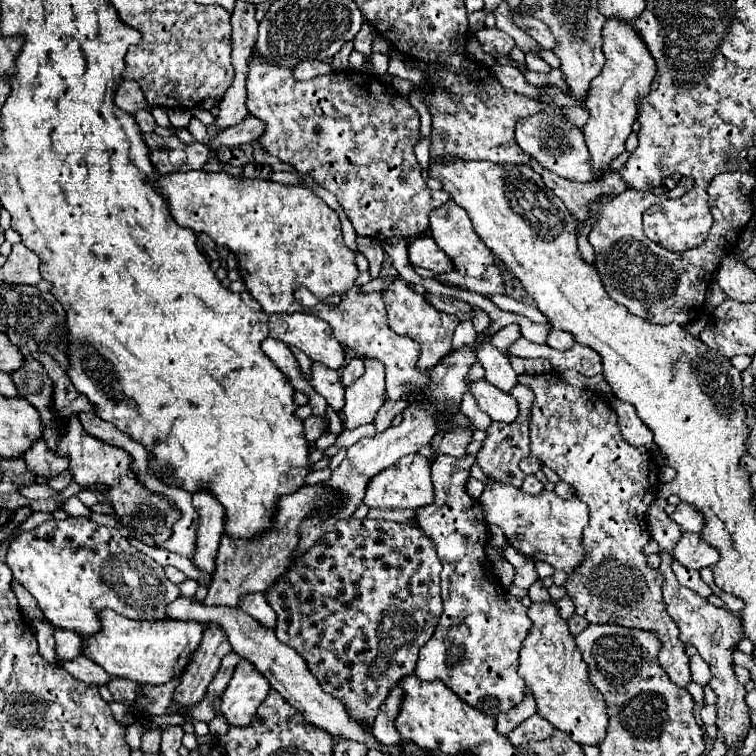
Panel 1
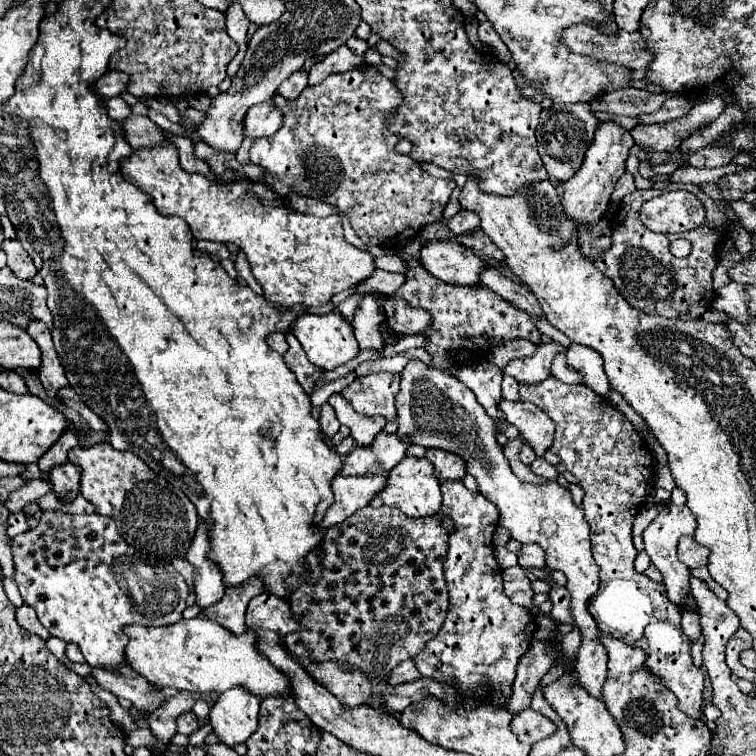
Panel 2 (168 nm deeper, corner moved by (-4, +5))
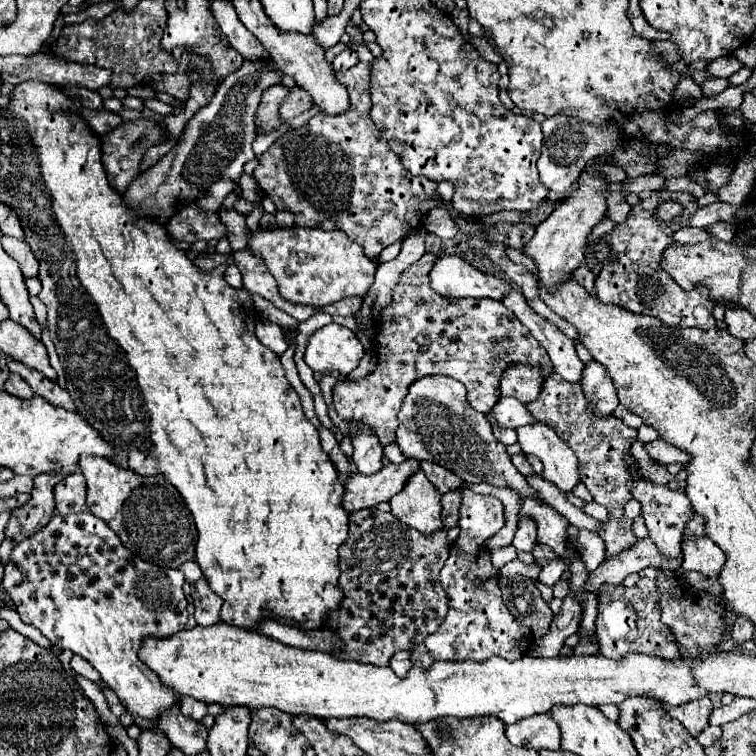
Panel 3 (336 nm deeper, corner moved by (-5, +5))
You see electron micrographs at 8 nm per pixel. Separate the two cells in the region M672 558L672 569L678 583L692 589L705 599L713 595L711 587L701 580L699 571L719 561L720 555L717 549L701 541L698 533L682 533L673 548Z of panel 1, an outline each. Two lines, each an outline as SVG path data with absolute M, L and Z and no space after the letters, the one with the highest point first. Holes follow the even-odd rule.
M682 533L673 548L672 558L683 567L700 571L715 565L719 561L720 555L717 549L701 541L698 533Z
M676 560L672 562L672 569L675 572L678 583L692 589L695 593L698 593L700 597L707 599L710 595L713 595L711 587L701 580L699 571L683 567Z

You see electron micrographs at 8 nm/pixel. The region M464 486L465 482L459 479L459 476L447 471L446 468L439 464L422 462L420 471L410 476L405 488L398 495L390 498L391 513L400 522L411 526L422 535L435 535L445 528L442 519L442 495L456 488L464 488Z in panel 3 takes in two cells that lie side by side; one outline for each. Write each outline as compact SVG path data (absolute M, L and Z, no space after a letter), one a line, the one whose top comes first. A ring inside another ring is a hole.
M422 462L421 469L427 480L430 480L430 483L435 486L435 491L441 495L465 486L465 482L459 479L459 476L455 476L439 464Z
M422 469L410 476L405 488L389 500L391 513L400 522L422 535L437 534L445 528L442 519L442 495L423 475Z

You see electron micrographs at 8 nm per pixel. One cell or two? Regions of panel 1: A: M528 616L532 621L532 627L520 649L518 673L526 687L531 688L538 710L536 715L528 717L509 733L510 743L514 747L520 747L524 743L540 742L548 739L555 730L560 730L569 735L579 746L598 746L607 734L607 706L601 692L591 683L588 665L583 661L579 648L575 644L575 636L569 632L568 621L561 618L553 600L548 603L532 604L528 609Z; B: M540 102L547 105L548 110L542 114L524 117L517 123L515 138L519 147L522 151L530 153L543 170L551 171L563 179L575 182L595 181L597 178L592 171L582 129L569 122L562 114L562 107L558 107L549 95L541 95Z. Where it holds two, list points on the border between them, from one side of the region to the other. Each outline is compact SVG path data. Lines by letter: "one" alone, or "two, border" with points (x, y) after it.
A: two, border (537, 714), (546, 718), (556, 729)
B: one

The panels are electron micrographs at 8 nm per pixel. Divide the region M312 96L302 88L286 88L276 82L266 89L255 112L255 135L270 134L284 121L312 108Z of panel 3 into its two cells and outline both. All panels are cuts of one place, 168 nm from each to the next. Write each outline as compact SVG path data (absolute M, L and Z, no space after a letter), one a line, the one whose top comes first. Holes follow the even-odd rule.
M276 82L264 91L255 112L255 135L270 134L284 122L281 120L279 109L287 90L289 90L288 87Z
M298 86L289 88L279 109L281 120L286 121L290 118L295 118L295 116L302 114L305 110L309 110L312 106L312 96L308 92Z

